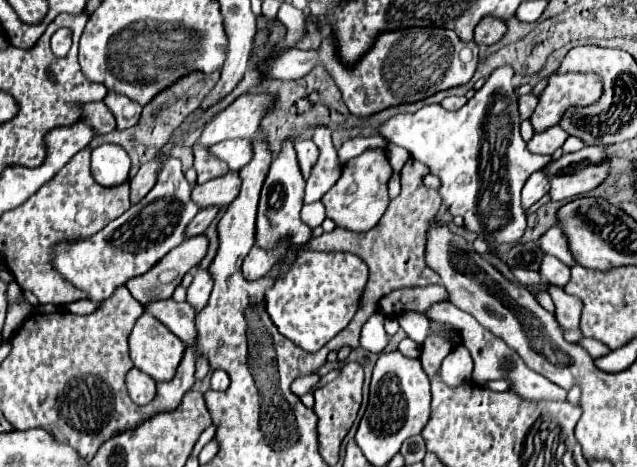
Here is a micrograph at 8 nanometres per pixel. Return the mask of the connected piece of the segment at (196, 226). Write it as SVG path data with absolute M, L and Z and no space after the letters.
M205 207L205 209L201 209L201 211L191 219L189 227L185 229L185 237L201 235L201 233L209 227L209 223L211 223L213 217L217 215L217 211L219 211L219 207Z

